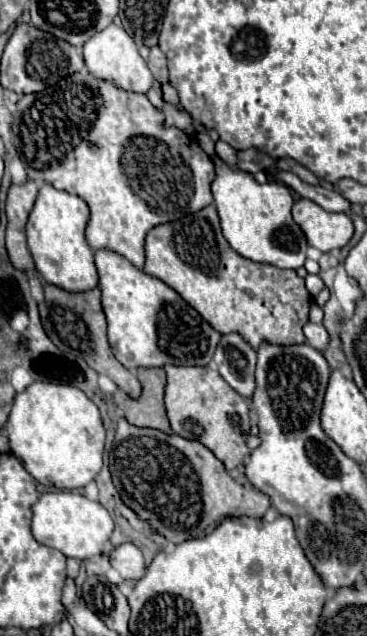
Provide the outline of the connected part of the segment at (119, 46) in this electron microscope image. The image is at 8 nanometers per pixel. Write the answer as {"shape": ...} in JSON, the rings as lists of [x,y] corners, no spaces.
{"shape":[[[111,23],[105,31],[97,33],[97,37],[91,37],[83,47],[83,55],[89,73],[99,79],[111,81],[117,89],[145,95],[153,85],[153,75],[143,57],[139,55],[135,41],[125,33],[123,27],[117,27],[115,23]]]}

